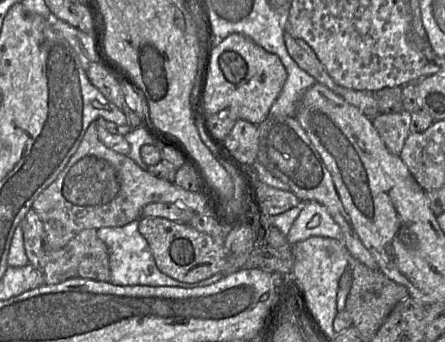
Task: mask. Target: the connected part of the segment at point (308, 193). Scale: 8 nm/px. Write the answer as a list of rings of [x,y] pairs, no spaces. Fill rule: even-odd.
[[[268,116],[257,126],[258,154],[256,159],[275,177],[287,184],[289,190],[302,202],[316,201],[323,205],[333,220],[339,225],[342,232],[342,240],[348,252],[368,268],[378,270],[378,263],[364,246],[354,229],[329,171],[295,117]]]

